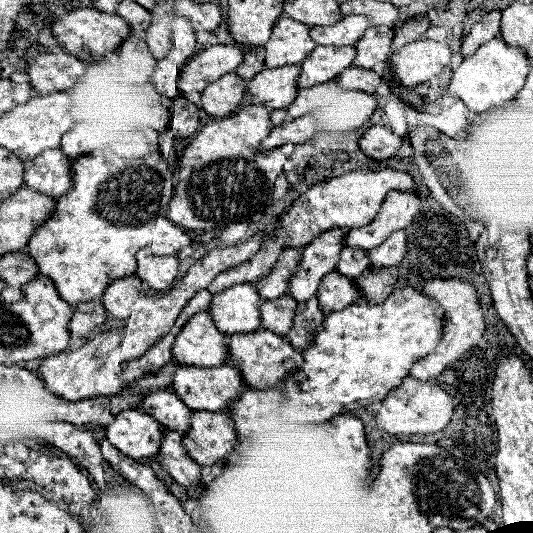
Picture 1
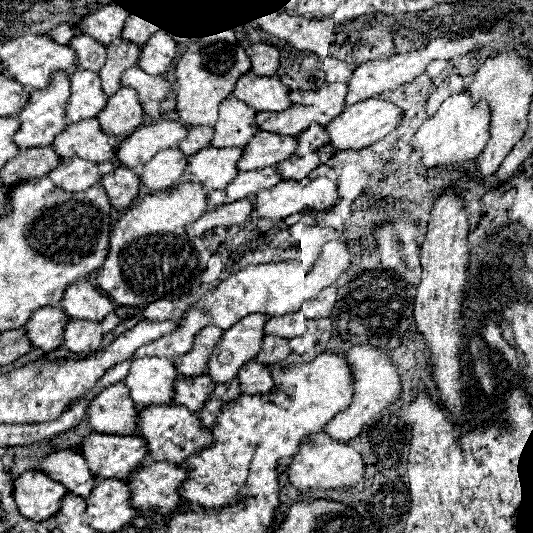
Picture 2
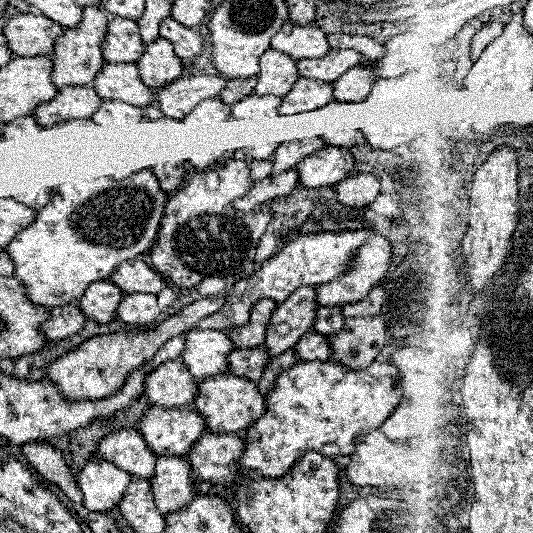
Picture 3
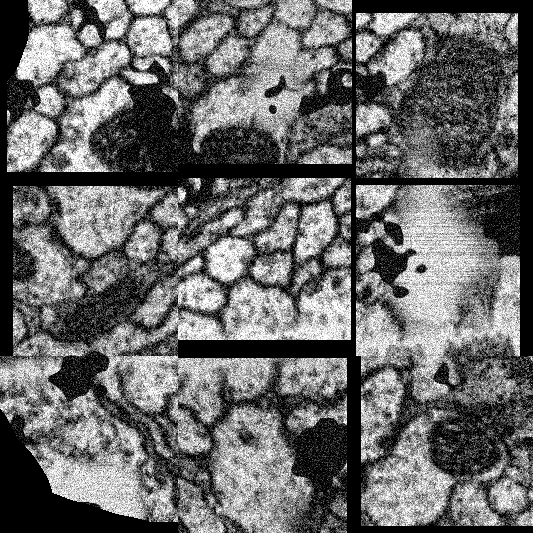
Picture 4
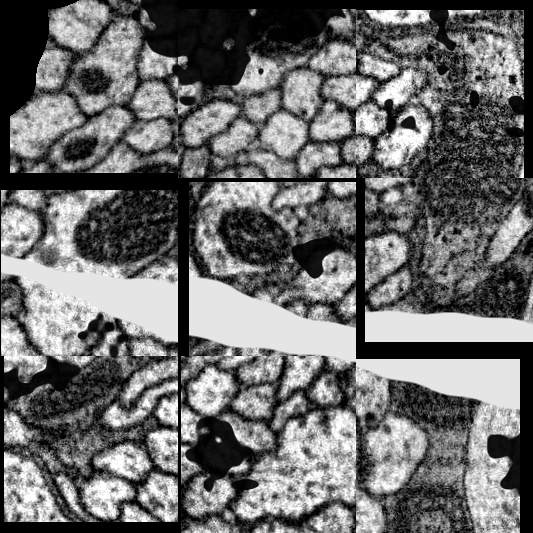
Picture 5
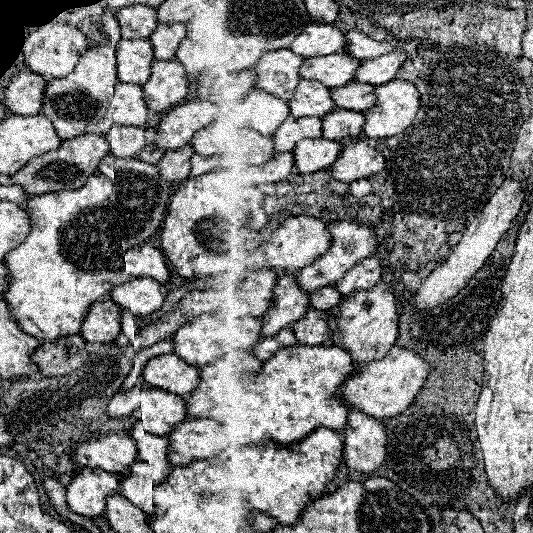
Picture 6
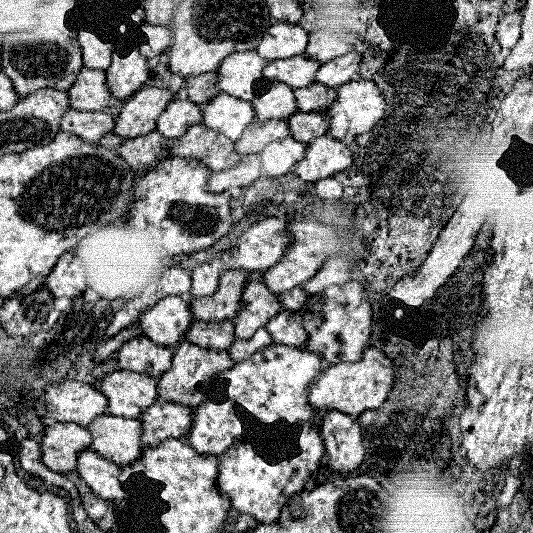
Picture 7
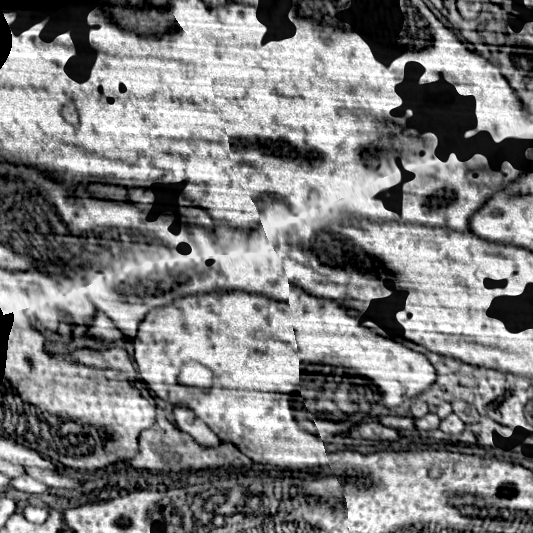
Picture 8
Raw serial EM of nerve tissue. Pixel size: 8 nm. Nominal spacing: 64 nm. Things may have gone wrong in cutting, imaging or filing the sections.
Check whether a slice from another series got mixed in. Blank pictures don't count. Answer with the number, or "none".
8

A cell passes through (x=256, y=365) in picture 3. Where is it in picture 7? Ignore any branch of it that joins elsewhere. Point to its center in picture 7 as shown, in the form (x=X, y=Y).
(x=212, y=336)

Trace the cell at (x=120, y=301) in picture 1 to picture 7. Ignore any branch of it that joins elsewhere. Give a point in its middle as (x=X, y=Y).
(x=69, y=278)

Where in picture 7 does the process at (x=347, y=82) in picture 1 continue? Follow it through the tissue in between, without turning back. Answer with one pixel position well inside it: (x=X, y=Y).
(x=305, y=127)

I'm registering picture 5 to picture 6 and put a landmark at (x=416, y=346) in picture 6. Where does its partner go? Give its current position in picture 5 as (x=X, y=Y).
(x=406, y=418)

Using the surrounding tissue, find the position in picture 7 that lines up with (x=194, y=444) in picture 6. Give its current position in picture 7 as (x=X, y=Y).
(x=173, y=428)

